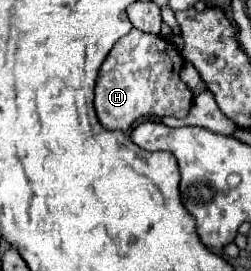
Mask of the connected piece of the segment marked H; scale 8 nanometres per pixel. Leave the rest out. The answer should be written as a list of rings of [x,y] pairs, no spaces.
[[[132,28],[120,38],[104,60],[96,84],[96,114],[104,128],[126,132],[142,116],[176,116],[186,118],[194,94],[180,80],[184,58],[178,48],[160,34],[144,34]]]

